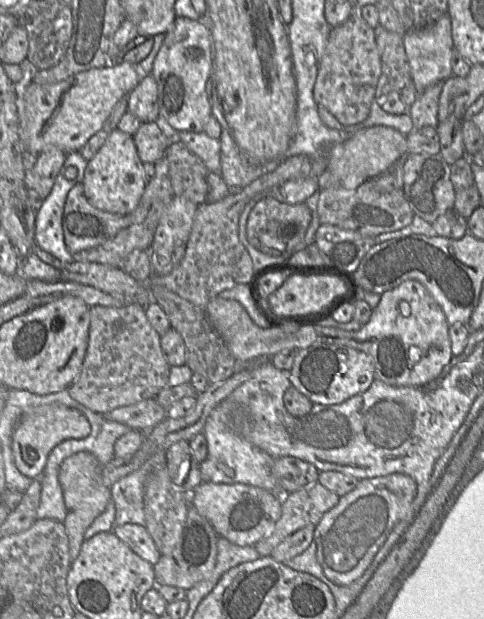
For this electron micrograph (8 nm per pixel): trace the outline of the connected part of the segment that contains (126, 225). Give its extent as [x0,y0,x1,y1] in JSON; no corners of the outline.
[63,156,173,269]

